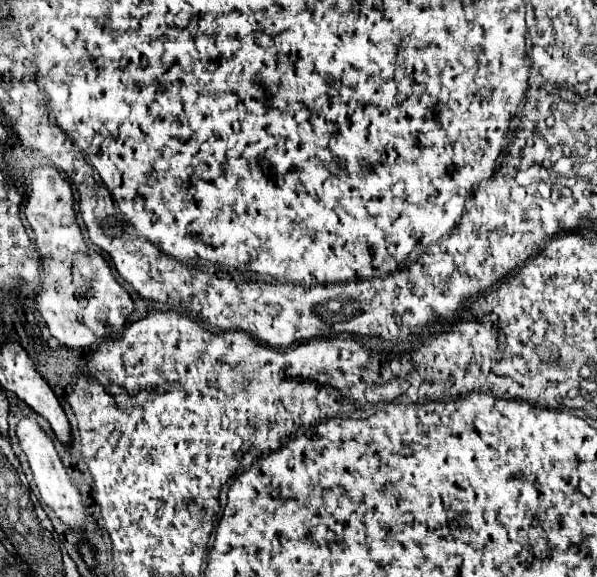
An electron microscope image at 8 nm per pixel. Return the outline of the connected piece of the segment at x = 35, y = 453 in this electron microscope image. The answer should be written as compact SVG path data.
M21 419L17 423L17 439L19 439L19 445L23 449L23 453L27 455L29 459L29 465L31 465L31 471L33 471L33 477L35 477L35 485L41 493L41 499L45 505L49 505L55 515L71 529L79 529L81 523L83 523L83 517L85 517L85 507L81 503L81 495L77 491L77 487L71 483L69 475L67 475L67 469L63 467L57 451L55 451L55 445L51 441L51 437L39 427L39 423L35 419Z

